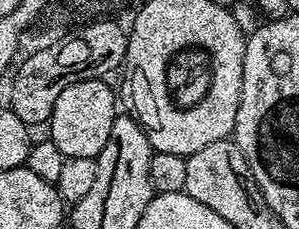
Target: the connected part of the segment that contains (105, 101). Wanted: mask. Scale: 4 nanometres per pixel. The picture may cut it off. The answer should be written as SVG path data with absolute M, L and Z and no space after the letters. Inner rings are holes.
M106 79L76 81L76 85L68 85L68 89L56 97L56 105L52 105L50 114L48 137L66 158L97 159L104 145L108 145L108 137L112 137L112 121L116 121L120 113L118 99L108 84Z

